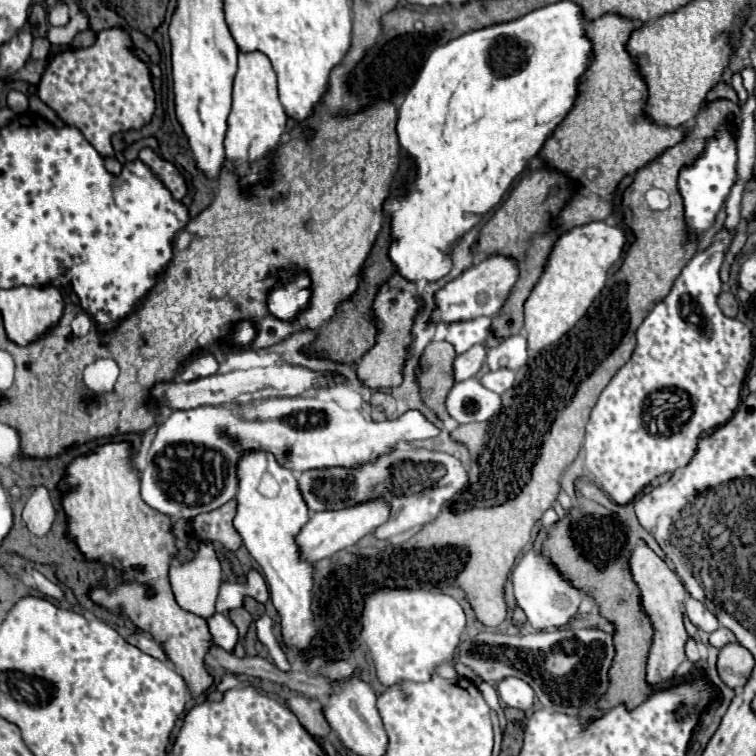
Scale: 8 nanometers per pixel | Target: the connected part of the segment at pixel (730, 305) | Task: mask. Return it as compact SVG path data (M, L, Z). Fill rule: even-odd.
M722 293L718 297L718 305L720 305L724 315L728 315L728 317L736 317L738 315L738 301L736 301L736 297L732 293Z

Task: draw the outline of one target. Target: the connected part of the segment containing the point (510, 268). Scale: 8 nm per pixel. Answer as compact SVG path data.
M490 255L490 257L486 257L478 265L464 271L454 281L446 283L436 293L438 311L432 313L434 321L452 323L452 321L474 319L474 317L480 317L480 315L488 315L488 317L498 315L502 305L506 303L506 297L512 293L512 287L516 285L518 275L520 275L518 261L514 257L508 257L508 255Z

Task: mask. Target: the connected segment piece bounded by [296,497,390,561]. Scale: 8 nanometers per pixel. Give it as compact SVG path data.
M376 497L370 501L362 501L358 505L352 507L344 507L340 511L318 511L312 513L310 521L302 527L300 535L298 535L298 545L300 545L300 553L302 559L306 561L320 561L326 559L334 553L338 553L340 549L352 547L356 545L362 537L372 535L376 531L376 527L380 527L382 523L386 523L390 517L390 505L384 497Z

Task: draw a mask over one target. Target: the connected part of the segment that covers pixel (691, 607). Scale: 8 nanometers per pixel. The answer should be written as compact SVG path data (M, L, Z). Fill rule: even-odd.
M692 597L684 603L684 611L686 611L686 615L690 617L690 621L692 621L698 629L702 629L702 631L706 631L706 633L712 633L712 631L716 631L716 629L720 627L720 623L718 623L718 619L714 617L714 613L710 613L700 601L696 601L696 599L692 599Z

